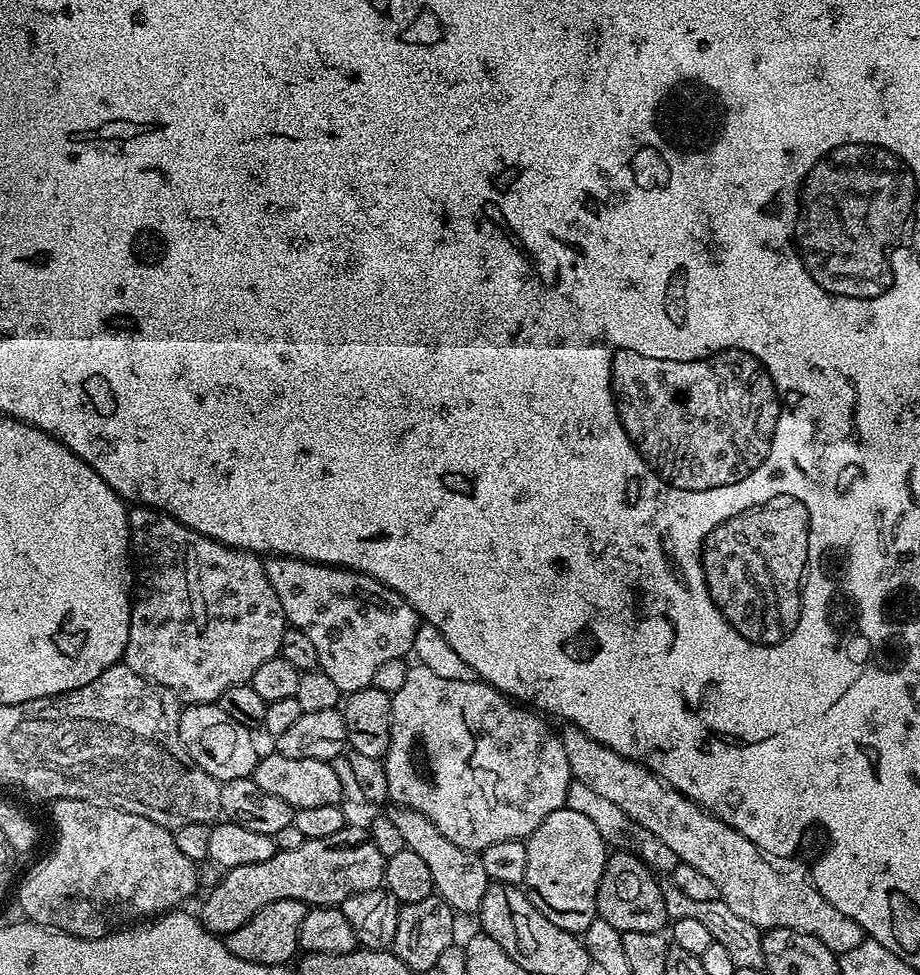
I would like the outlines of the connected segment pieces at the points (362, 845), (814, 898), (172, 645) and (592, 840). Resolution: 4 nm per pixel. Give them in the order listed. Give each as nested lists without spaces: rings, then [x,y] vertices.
[[[346,826],[338,834],[330,834],[330,838],[304,839],[295,850],[277,850],[266,862],[227,869],[205,898],[198,919],[207,932],[227,938],[270,902],[303,900],[309,906],[340,906],[350,894],[381,887],[384,862],[385,856],[369,839],[367,827]]]
[[[568,726],[565,729],[565,732],[559,733],[559,738],[566,750],[566,758],[570,762],[573,777],[590,786],[590,790],[614,802],[614,806],[622,809],[635,827],[637,824],[637,829],[662,838],[662,842],[666,842],[666,846],[674,850],[679,863],[694,866],[694,870],[702,870],[702,874],[706,874],[706,878],[710,878],[710,882],[718,886],[720,899],[726,906],[730,906],[730,910],[734,910],[734,914],[738,914],[738,918],[746,918],[746,922],[761,930],[793,928],[805,932],[818,938],[818,942],[822,942],[831,952],[837,954],[854,950],[854,946],[862,946],[866,938],[864,933],[854,930],[854,925],[846,918],[846,914],[834,910],[834,906],[830,906],[830,902],[822,898],[822,894],[814,889],[813,884],[808,884],[801,869],[782,866],[782,862],[775,860],[767,852],[761,852],[758,846],[754,846],[754,842],[750,842],[750,838],[717,820],[708,809],[694,803],[689,796],[684,796],[677,788],[672,788],[665,780],[654,775],[645,764],[618,754],[602,742],[590,738],[581,728]]]
[[[136,506],[128,514],[128,539],[130,556],[134,561],[134,595],[132,597],[132,617],[130,618],[130,638],[126,642],[126,650],[122,657],[134,674],[146,678],[155,684],[169,688],[177,698],[193,704],[211,704],[219,701],[222,690],[235,684],[246,684],[251,681],[254,670],[262,666],[262,662],[270,662],[270,658],[280,655],[282,634],[286,627],[282,602],[278,602],[278,594],[274,594],[274,586],[270,586],[270,578],[264,569],[264,560],[257,553],[230,548],[227,544],[219,544],[201,532],[195,532],[182,522],[178,522],[166,512],[147,506]]]
[[[559,808],[554,810],[554,814],[546,814],[546,818],[542,818],[539,826],[526,838],[526,874],[522,887],[533,906],[546,918],[550,918],[554,926],[558,926],[563,932],[583,934],[590,922],[597,919],[598,882],[602,878],[602,870],[609,855],[609,845],[602,838],[602,834],[598,834],[590,818],[585,818],[583,814],[577,814],[569,808]]]

